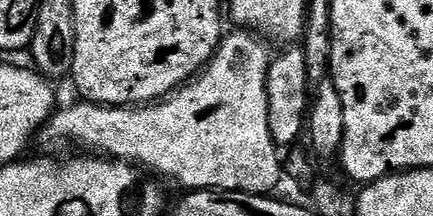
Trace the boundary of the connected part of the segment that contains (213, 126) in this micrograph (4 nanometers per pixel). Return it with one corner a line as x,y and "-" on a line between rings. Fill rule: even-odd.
232,31
232,33
223,38
216,54
212,56
211,61
192,78
191,81
180,86
174,93
169,93
167,97
147,105
139,107
129,107
127,105
94,105
91,103
79,103
72,105
69,109
63,107
57,108
52,116
48,118
43,130
42,137
48,141
73,141
76,145
81,145
81,150
87,151
92,155
103,155
108,159
118,161
127,161
143,167
145,170
153,169
157,173
157,178
165,177
168,181
177,181
181,185
181,190
195,191
198,189
230,189
241,193
258,193
268,195
273,192
272,188
280,181
282,177
282,157
280,161
281,150
274,143
270,135
270,115
268,114
268,66
270,64
270,52
263,45
265,42
259,36
253,35
248,31

